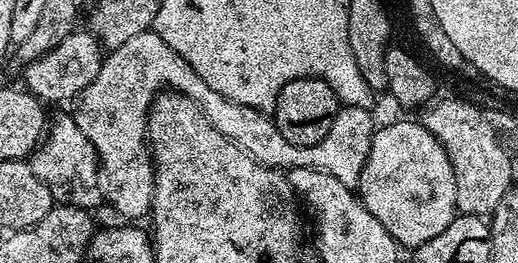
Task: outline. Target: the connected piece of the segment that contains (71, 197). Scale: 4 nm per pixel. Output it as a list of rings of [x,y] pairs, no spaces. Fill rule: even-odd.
[[[64,109],[57,111],[60,112],[53,119],[51,116],[44,138],[30,156],[32,172],[42,185],[46,185],[46,189],[50,189],[50,197],[57,204],[93,209],[102,203],[100,158],[86,133],[78,129],[75,118],[69,112],[67,115]]]

